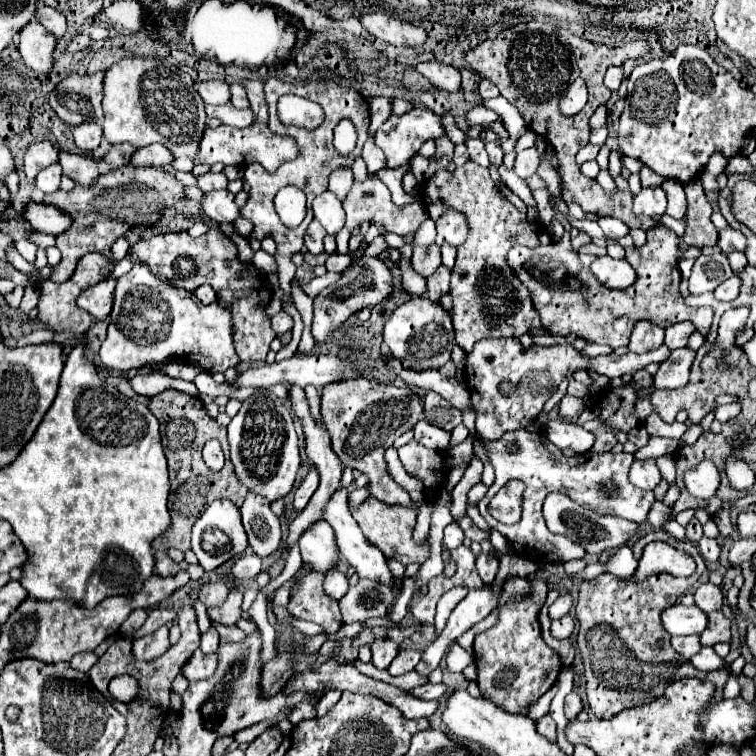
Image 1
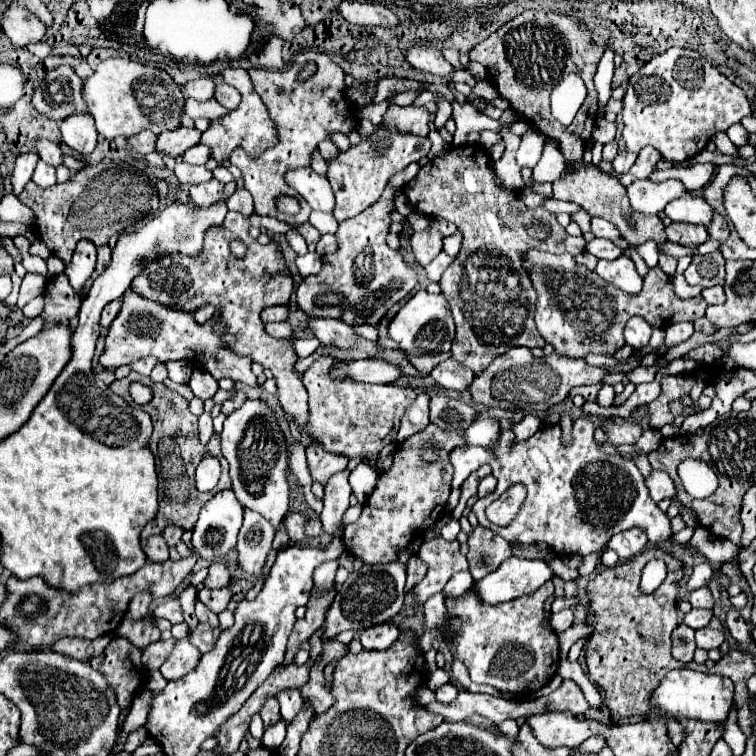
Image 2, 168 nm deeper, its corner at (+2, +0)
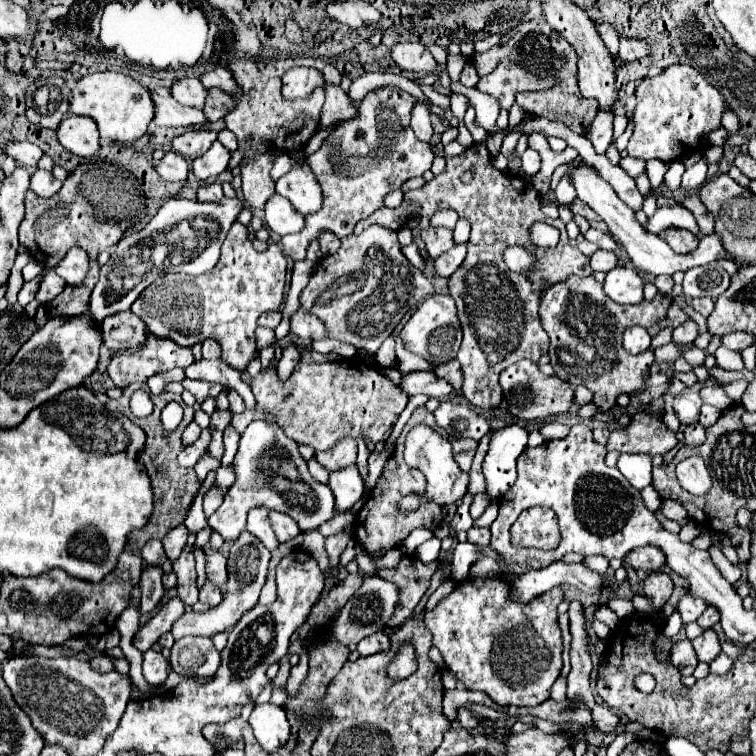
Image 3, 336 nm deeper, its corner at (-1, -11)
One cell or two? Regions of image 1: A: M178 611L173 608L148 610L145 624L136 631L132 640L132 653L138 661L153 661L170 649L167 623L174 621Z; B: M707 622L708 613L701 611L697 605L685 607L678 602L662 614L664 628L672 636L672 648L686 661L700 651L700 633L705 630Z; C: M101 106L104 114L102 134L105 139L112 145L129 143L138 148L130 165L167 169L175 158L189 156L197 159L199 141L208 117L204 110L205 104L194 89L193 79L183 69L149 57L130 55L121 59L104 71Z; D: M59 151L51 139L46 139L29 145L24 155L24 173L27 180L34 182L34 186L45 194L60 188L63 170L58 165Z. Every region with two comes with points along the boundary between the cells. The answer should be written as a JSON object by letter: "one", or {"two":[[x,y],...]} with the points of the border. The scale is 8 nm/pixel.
{"A":{"two":[[165,626],[159,626],[153,631],[133,639]]},"B":{"two":[[699,634],[685,635],[672,636]]},"C":{"two":[[138,148],[156,142],[165,145],[176,157]]},"D":{"two":[[57,163],[53,162],[45,166],[34,177],[34,181]]}}

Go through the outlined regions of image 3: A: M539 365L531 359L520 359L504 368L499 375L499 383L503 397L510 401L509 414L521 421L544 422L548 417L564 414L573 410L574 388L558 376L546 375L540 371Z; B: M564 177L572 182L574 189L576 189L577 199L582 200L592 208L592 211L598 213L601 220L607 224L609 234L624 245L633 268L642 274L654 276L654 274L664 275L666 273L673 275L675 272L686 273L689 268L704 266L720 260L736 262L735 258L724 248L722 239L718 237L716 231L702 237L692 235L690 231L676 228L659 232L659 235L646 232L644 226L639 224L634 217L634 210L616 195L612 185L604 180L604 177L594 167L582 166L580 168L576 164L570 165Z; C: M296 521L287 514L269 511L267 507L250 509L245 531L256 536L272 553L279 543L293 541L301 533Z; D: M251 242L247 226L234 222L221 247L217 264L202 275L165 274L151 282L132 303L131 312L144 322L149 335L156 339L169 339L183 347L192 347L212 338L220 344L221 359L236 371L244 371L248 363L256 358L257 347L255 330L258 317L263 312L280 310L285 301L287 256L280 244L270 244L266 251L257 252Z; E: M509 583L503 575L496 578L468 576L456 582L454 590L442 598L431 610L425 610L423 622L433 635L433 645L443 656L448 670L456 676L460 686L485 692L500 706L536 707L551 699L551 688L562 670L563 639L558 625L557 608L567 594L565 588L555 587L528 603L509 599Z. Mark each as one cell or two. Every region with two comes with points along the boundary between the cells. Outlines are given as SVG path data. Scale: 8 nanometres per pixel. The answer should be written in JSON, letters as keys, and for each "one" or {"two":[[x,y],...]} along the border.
{"A":"one","B":{"two":[[659,234],[676,252],[684,253],[688,253],[697,246],[699,237]]},"C":{"two":[[269,511],[269,523],[279,542]]},"D":"one","E":"one"}

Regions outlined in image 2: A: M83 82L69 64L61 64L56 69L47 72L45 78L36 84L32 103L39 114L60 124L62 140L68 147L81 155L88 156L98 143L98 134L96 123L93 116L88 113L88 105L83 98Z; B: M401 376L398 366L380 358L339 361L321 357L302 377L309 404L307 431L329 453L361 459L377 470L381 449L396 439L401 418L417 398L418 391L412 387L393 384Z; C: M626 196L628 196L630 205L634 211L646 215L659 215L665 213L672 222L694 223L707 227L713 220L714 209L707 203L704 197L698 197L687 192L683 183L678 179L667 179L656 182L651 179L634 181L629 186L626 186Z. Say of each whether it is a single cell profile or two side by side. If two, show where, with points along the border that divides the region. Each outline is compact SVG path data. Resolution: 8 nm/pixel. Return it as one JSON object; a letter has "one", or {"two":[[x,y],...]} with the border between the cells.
{"A":{"two":[[87,113],[76,112],[69,114],[59,123]]},"B":{"two":[[334,360],[327,372],[334,379],[392,384]]},"C":{"two":[[686,192],[671,200],[664,207],[664,211]]}}

